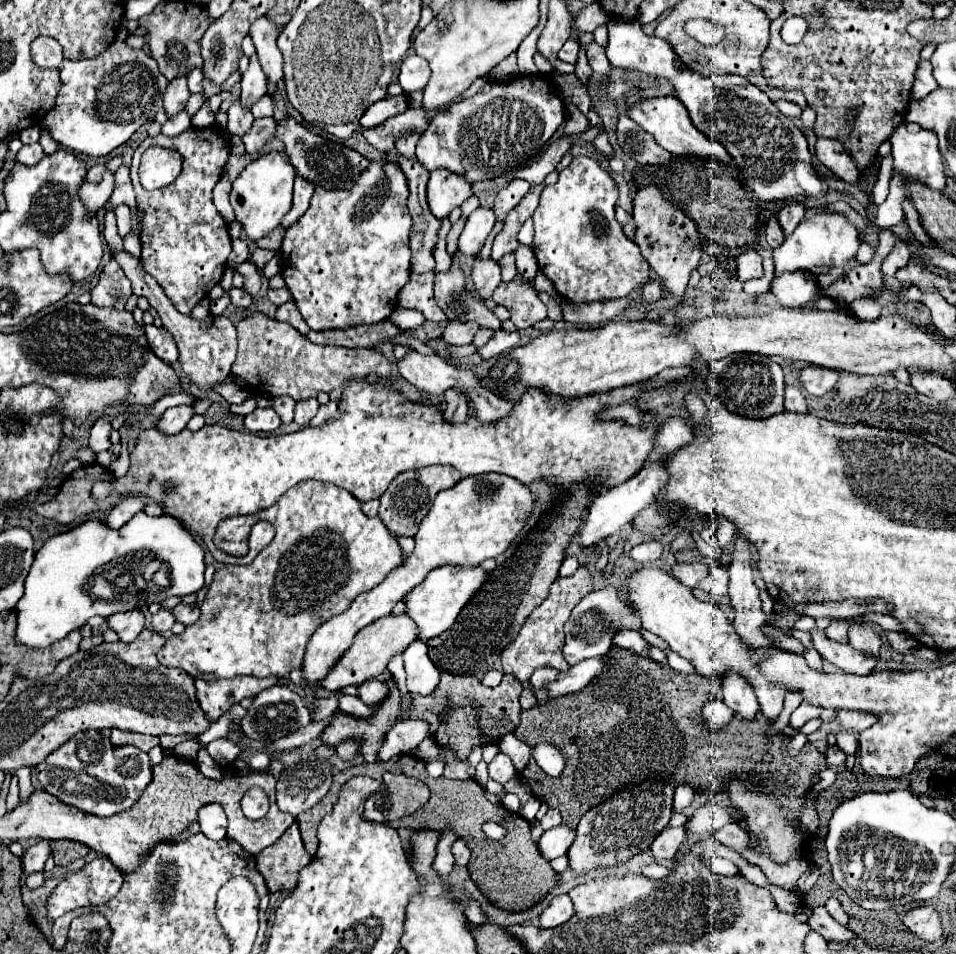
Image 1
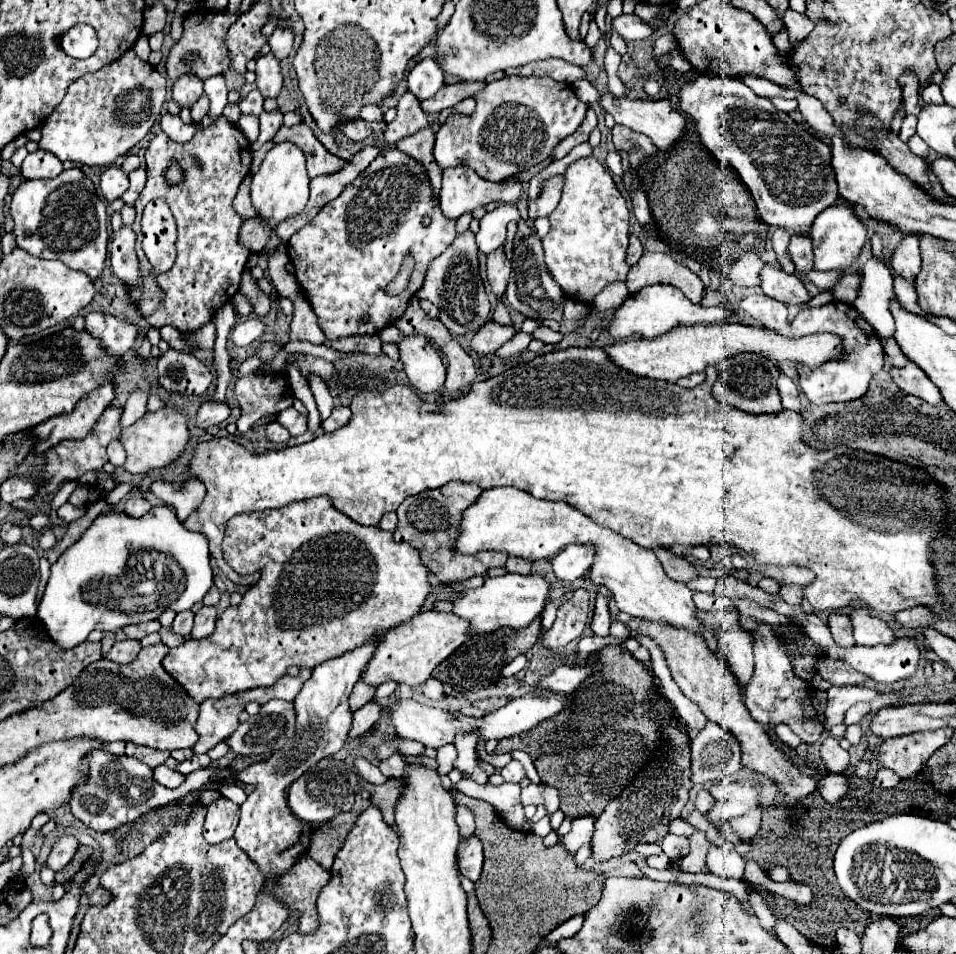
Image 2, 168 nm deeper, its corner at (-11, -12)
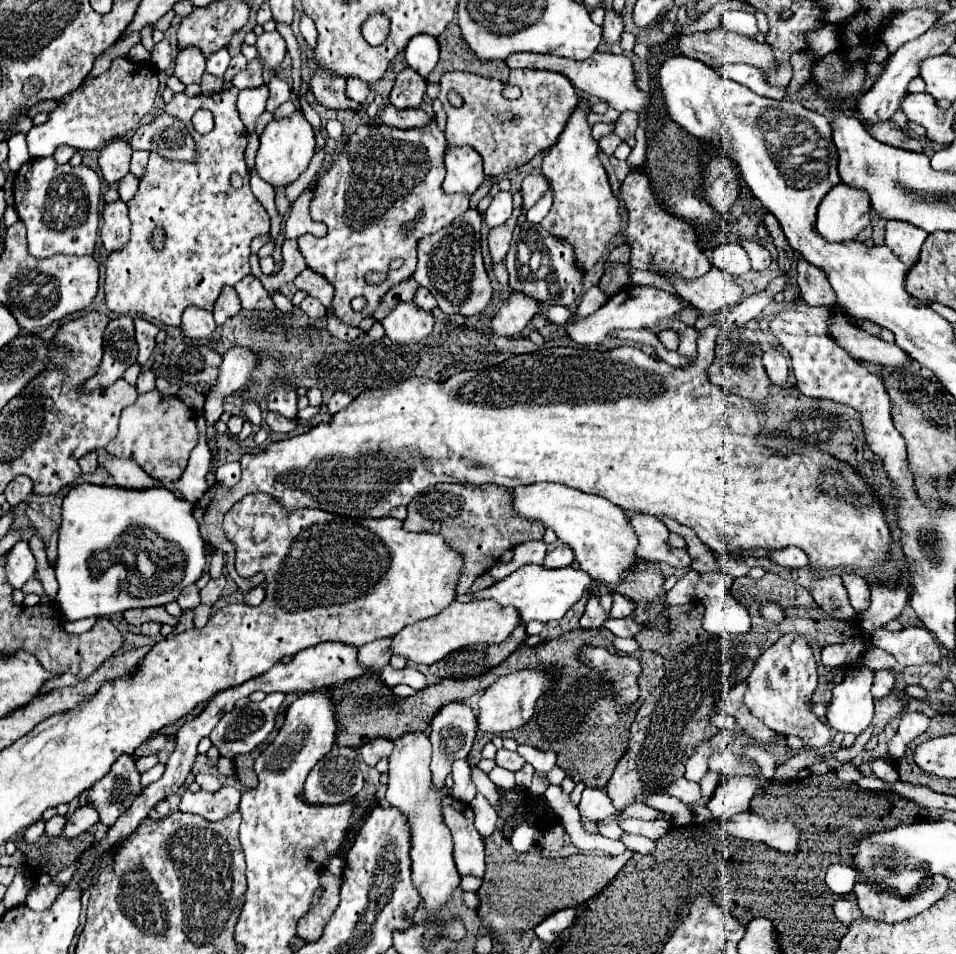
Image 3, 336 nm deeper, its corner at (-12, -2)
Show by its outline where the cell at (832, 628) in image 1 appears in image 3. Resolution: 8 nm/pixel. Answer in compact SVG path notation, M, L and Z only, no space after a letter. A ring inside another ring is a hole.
M839 575L815 579L811 595L815 603L833 619L847 621L847 619L857 617L857 611L849 605L849 599L847 599L847 593Z

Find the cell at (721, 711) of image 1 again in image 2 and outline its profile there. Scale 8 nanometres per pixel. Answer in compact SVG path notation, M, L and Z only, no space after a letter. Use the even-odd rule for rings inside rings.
M710 723L692 741L690 781L704 785L720 775L734 775L740 769L740 745L730 731L718 723Z

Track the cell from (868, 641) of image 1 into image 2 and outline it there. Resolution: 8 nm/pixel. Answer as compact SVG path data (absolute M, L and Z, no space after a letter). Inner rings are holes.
M852 609L850 619L852 619L852 627L854 627L856 645L872 647L876 643L892 643L894 641L894 631L878 615L864 611L864 609Z

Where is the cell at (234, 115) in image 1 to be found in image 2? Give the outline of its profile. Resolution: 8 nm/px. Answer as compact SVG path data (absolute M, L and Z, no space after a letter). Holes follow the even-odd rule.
M252 89L252 91L240 101L240 109L242 109L244 115L248 115L248 113L260 115L260 113L262 113L262 101L264 101L262 93L260 93L258 89Z

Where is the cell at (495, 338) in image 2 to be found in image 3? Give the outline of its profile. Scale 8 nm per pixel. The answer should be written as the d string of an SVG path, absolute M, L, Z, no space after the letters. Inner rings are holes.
M511 293L497 315L491 319L491 331L495 337L519 335L533 315L539 313L537 301L525 297L523 293Z

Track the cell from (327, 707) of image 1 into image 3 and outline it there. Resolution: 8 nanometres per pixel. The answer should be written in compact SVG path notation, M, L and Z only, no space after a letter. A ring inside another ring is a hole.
M377 639L373 643L367 643L359 649L359 665L365 669L365 677L381 677L381 671L389 665L391 653L389 653L391 639Z

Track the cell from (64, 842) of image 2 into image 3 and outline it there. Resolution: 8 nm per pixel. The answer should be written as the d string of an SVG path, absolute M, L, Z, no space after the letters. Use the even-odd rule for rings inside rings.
M85 805L85 807L79 807L71 817L69 817L69 821L65 823L65 829L63 829L63 837L65 839L71 839L71 837L77 837L77 835L81 835L83 831L87 831L93 823L97 823L99 821L99 817L97 817L97 811L93 809L93 807L89 807L89 805Z

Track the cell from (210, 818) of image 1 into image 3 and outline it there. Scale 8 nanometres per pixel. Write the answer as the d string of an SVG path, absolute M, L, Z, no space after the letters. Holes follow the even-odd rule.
M221 787L215 793L185 791L181 797L179 809L185 813L201 815L209 821L221 821L221 819L225 819L237 811L239 801L241 801L241 793L235 787Z

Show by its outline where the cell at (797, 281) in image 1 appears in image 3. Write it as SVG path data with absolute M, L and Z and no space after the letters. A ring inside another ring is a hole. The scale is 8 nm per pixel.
M741 241L741 245L743 245L745 251L749 253L751 267L753 267L755 271L767 271L767 269L769 269L773 257L771 257L771 253L769 253L763 245L759 245L759 243L755 243L755 241Z

